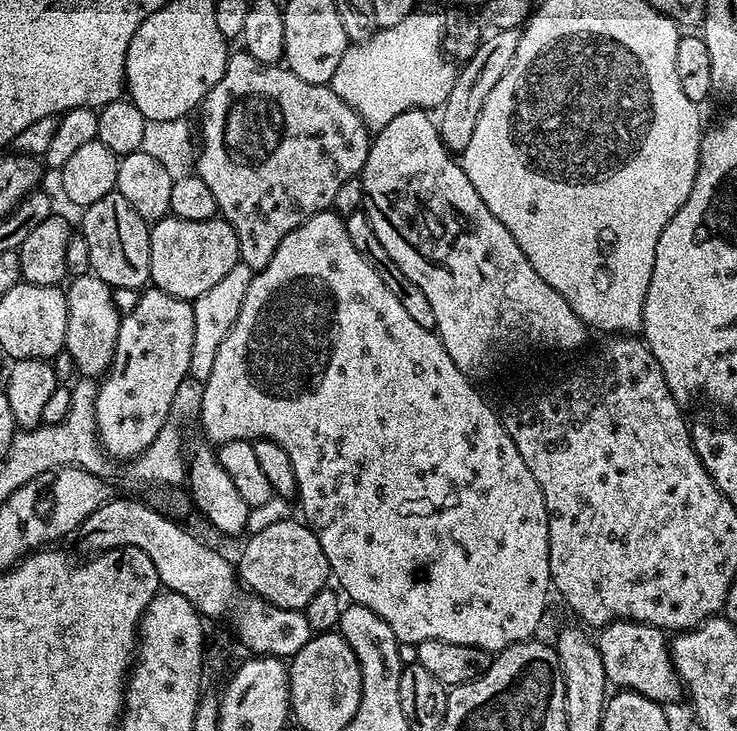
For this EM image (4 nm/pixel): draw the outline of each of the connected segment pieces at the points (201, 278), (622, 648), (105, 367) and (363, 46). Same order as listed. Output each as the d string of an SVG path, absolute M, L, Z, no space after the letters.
M169 214L164 219L155 221L150 228L151 283L167 296L195 302L199 296L206 294L206 290L210 290L210 286L222 282L222 278L226 278L226 274L230 274L230 270L241 263L242 244L240 248L241 233L231 223L228 225L220 219L180 220Z
M616 621L600 633L597 648L602 658L605 681L614 688L636 692L661 706L669 706L684 694L683 681L676 669L671 649L664 644L661 628L633 621Z
M94 274L78 276L66 288L68 297L68 343L66 351L74 358L76 371L84 378L100 378L111 369L120 334L122 312L112 301L114 290Z
M413 10L398 26L379 29L368 40L353 43L334 74L330 85L334 94L356 111L369 129L385 128L403 112L439 109L458 79L457 65L446 58L442 47L443 15L420 11Z

